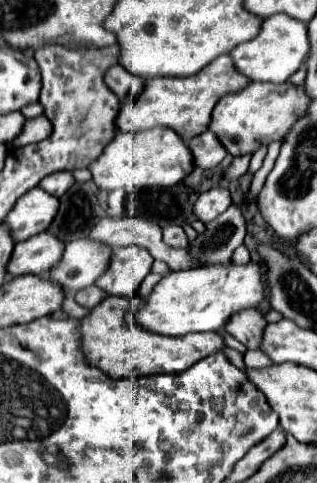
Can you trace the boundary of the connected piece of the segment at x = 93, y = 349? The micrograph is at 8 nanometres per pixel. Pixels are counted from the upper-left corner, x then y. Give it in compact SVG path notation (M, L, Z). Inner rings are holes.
M106 297L100 305L92 309L88 317L82 319L80 333L84 341L84 353L90 365L102 369L106 375L122 377L144 377L158 373L182 373L190 369L196 361L218 353L226 347L220 333L192 333L188 337L166 337L154 335L144 327L136 327L128 321L130 313L144 307L144 299L134 297Z

